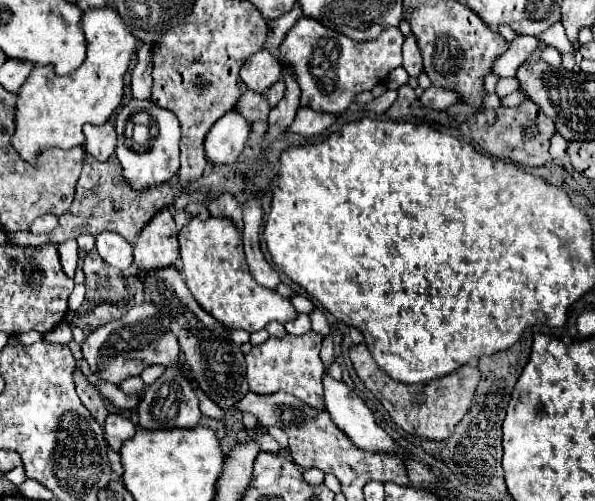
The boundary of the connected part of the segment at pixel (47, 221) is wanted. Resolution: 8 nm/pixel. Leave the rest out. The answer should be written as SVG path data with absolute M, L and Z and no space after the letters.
M43 215L43 217L37 217L37 219L33 221L33 225L29 227L29 231L35 233L35 235L39 235L39 233L49 233L49 231L53 231L57 225L59 225L59 221L57 221L55 215Z

